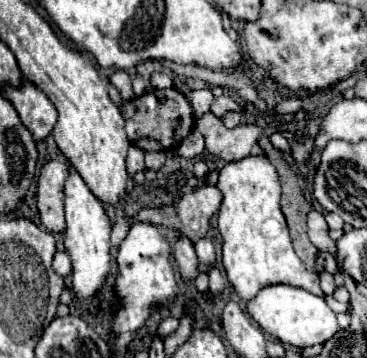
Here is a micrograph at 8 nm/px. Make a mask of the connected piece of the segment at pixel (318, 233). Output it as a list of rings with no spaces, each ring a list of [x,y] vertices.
[[[312,209],[308,213],[308,237],[310,241],[322,249],[322,251],[330,251],[332,255],[336,255],[336,247],[334,247],[334,241],[328,237],[328,225],[326,225],[326,219],[320,211]]]

